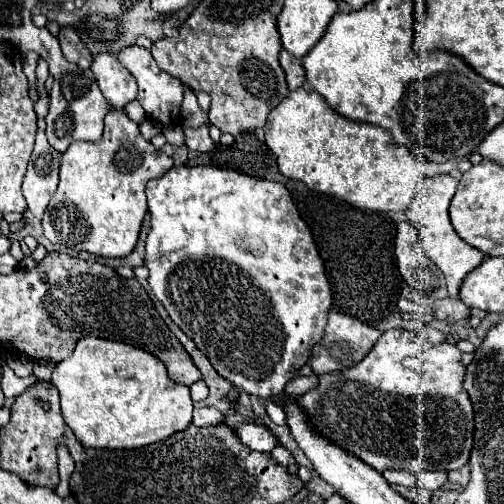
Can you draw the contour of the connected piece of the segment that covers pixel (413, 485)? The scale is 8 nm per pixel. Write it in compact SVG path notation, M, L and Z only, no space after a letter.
M384 471L384 479L390 485L404 485L410 489L420 489L420 483L416 483L416 475L408 471Z

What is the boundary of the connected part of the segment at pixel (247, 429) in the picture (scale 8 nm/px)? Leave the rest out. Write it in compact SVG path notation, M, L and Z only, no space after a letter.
M252 421L238 425L236 435L246 447L250 447L252 451L260 451L260 453L270 453L278 445L278 439L266 427L256 425Z

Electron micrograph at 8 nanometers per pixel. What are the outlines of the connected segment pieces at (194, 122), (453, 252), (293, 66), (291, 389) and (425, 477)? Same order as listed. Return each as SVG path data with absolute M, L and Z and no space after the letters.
M186 87L186 91L184 91L184 101L182 101L180 115L182 115L182 125L186 125L186 127L208 125L208 113L200 109L194 93L192 93L188 87Z
M436 175L436 177L430 177L426 179L424 187L418 189L418 193L414 195L412 199L412 205L406 209L406 217L408 221L414 225L416 229L416 237L412 237L412 243L420 239L424 251L428 253L428 257L440 267L440 271L444 273L446 277L446 285L448 285L448 293L450 297L458 297L458 291L460 291L460 283L462 279L476 267L484 261L484 253L480 249L474 249L470 247L468 243L464 243L452 223L450 223L450 217L448 217L448 205L456 193L456 185L458 181L450 175Z
M282 49L280 51L280 65L286 71L286 81L288 81L290 91L302 87L302 83L306 81L306 77L304 77L304 67L302 67L300 59L296 59L294 55L290 55L288 51Z
M310 375L310 377L296 377L292 383L288 383L288 387L284 389L284 395L300 395L310 391L312 387L316 387L318 377Z
M424 471L418 473L418 479L426 489L440 489L448 481L448 475L444 471Z

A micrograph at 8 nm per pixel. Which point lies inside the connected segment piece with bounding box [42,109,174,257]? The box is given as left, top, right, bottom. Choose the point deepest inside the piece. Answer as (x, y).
(104, 181)

